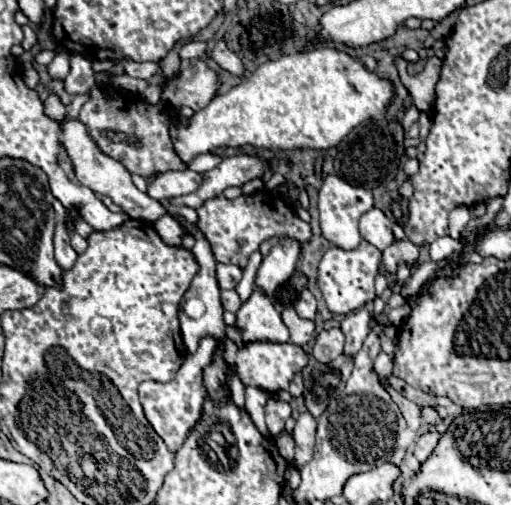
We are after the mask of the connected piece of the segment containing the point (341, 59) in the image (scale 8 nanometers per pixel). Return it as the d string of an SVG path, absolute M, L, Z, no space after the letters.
M316 48L308 52L296 52L282 56L278 60L264 62L258 66L250 78L234 86L226 94L218 94L206 108L198 110L190 118L190 126L172 124L170 136L178 156L190 164L196 154L206 154L218 146L238 148L252 144L270 150L326 150L336 146L350 130L360 126L364 120L384 120L386 110L394 98L394 84L376 72L368 70L360 60L336 48Z

